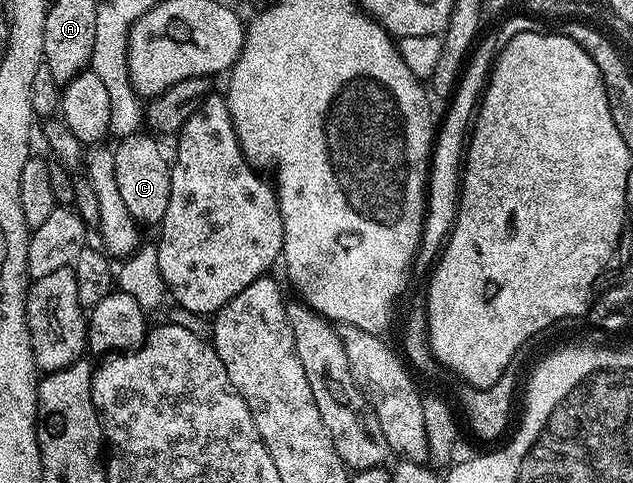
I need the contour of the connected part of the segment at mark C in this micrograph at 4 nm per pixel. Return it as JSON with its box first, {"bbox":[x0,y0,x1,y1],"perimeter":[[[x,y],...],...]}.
{"bbox":[114,133,170,225],"perimeter":[[[137,133],[119,140],[114,147],[114,177],[118,181],[118,194],[140,225],[159,225],[164,219],[166,205],[170,205],[170,159],[164,156],[163,149],[155,141],[151,134]]]}

